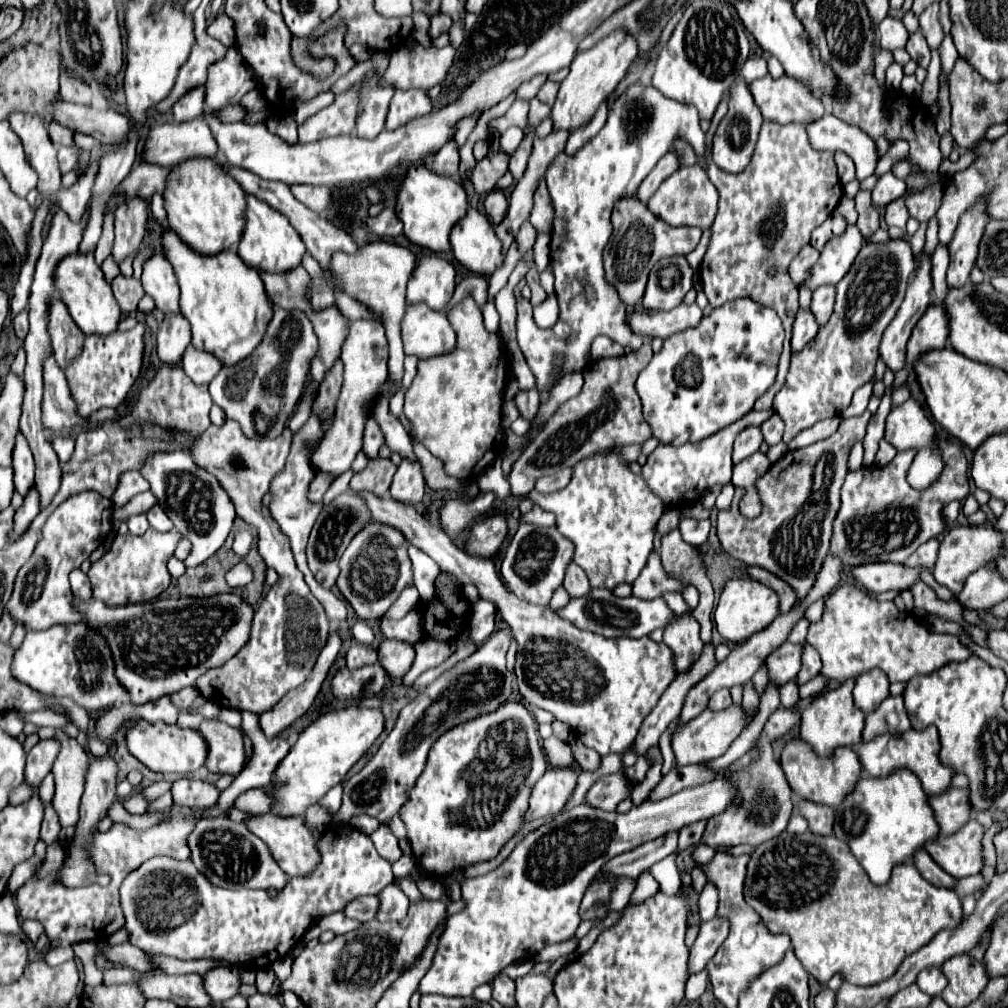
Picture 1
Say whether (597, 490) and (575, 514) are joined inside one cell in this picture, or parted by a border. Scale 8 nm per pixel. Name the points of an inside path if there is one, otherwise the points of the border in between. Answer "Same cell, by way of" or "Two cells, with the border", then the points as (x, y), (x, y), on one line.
Same cell, by way of (587, 503)

